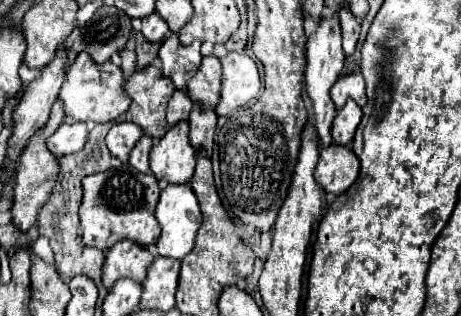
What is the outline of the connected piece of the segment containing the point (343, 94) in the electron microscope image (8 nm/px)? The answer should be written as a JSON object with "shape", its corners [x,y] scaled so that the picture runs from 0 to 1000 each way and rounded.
{"shape":[[[759,231],[738,244],[725,275],[716,282],[725,332],[738,345],[755,313],[772,320],[781,339],[794,326],[794,294],[790,294],[790,250],[785,231]]]}

